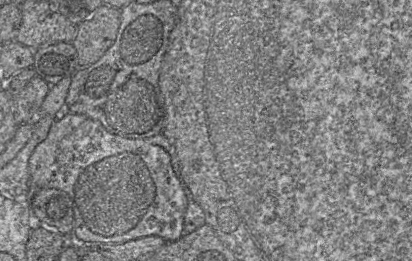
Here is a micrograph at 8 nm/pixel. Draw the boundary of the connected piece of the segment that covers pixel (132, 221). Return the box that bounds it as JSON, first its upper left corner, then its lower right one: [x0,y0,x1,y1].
[29,111,188,243]

